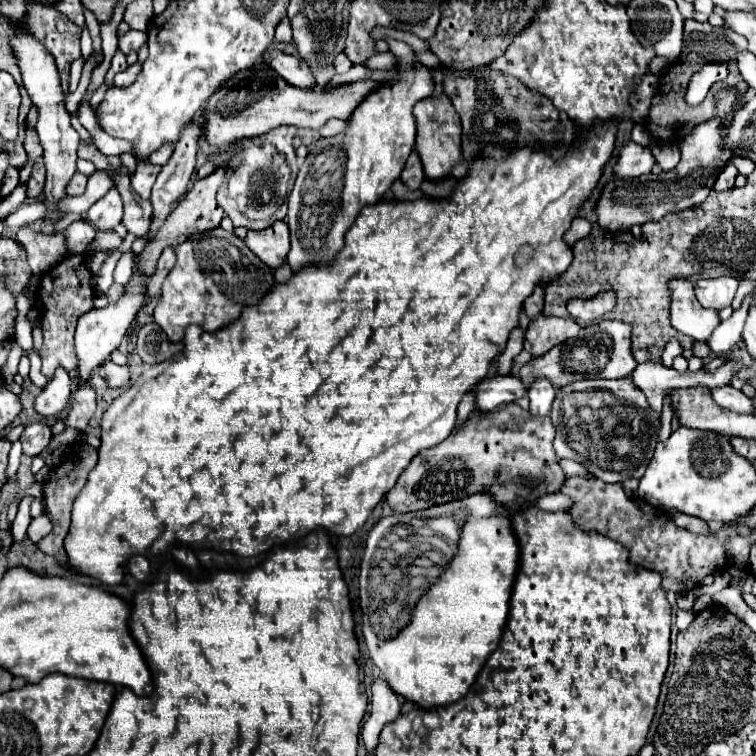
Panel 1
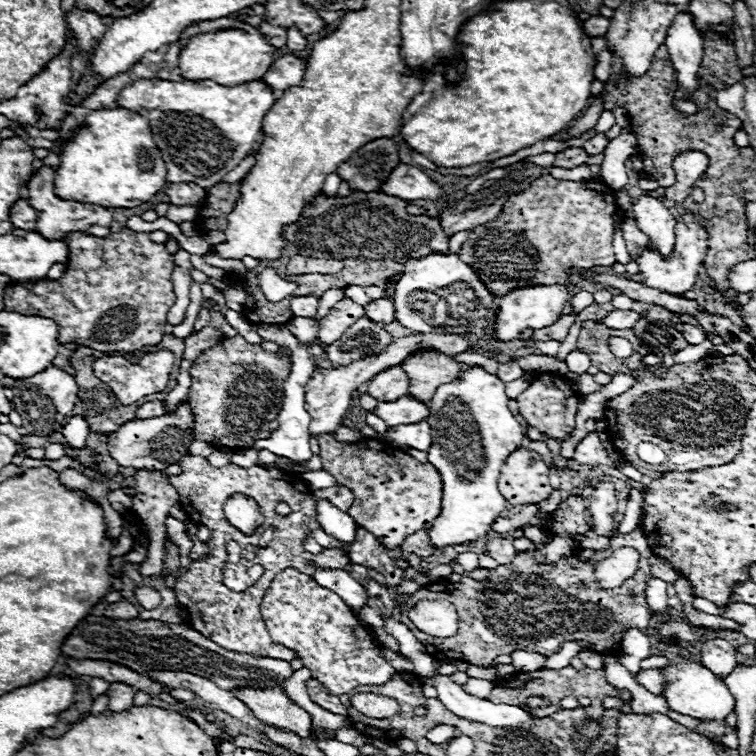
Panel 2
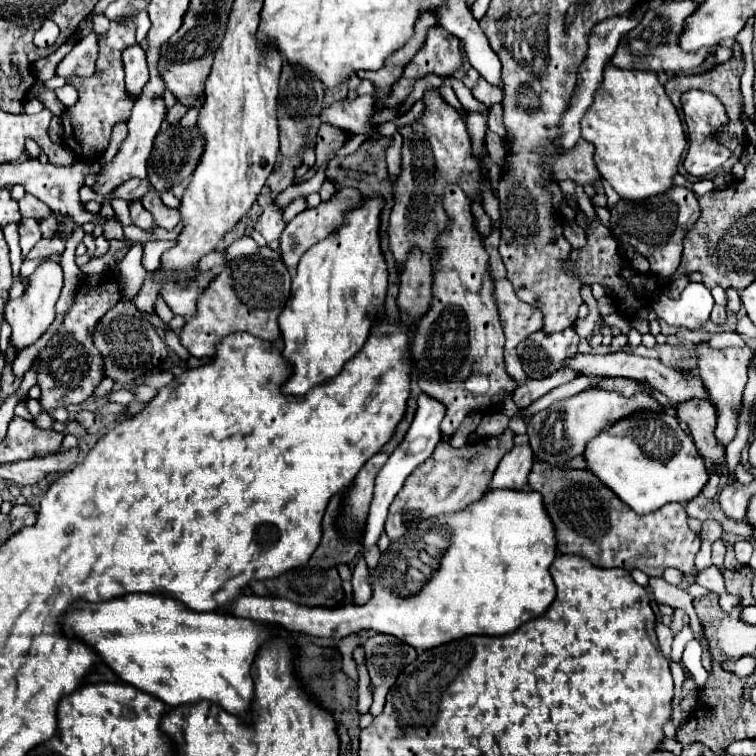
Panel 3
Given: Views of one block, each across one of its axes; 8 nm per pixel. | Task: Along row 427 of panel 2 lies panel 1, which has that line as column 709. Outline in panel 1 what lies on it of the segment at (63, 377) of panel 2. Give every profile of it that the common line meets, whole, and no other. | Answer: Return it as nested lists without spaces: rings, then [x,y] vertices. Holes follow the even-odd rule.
[[[684,22],[684,48],[696,52],[708,62],[736,60],[748,48],[744,36],[726,26],[710,26],[708,22]]]

